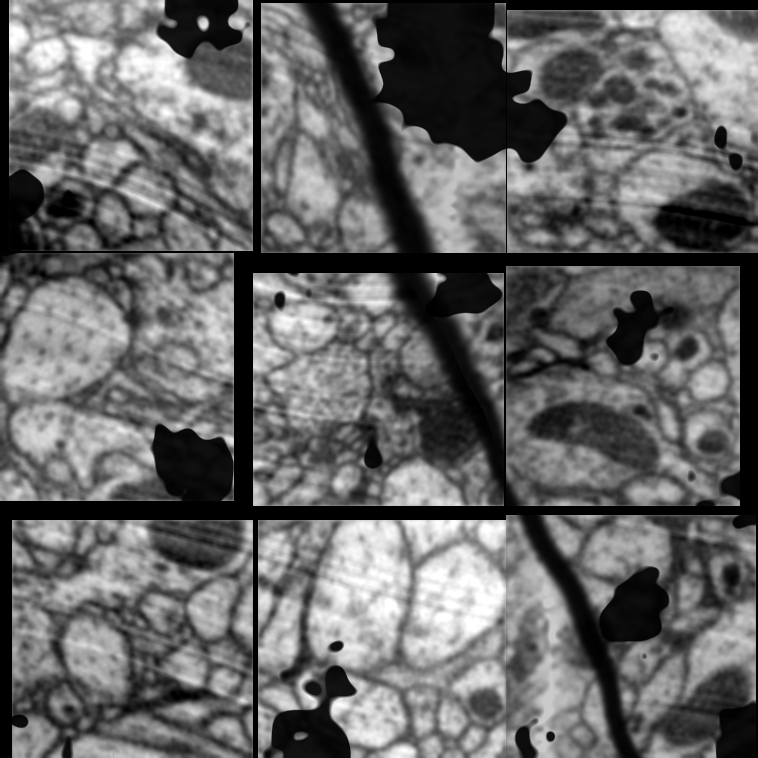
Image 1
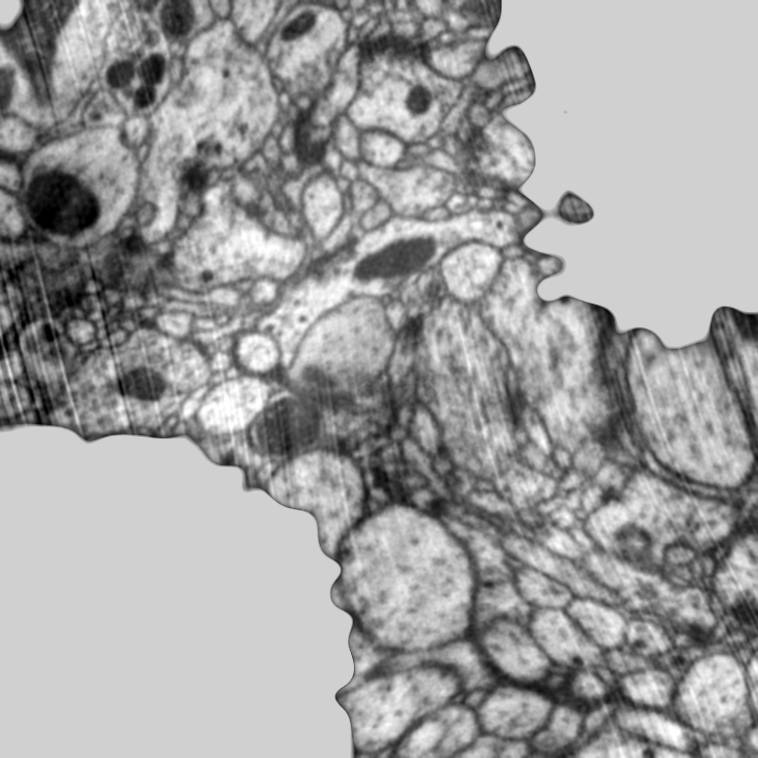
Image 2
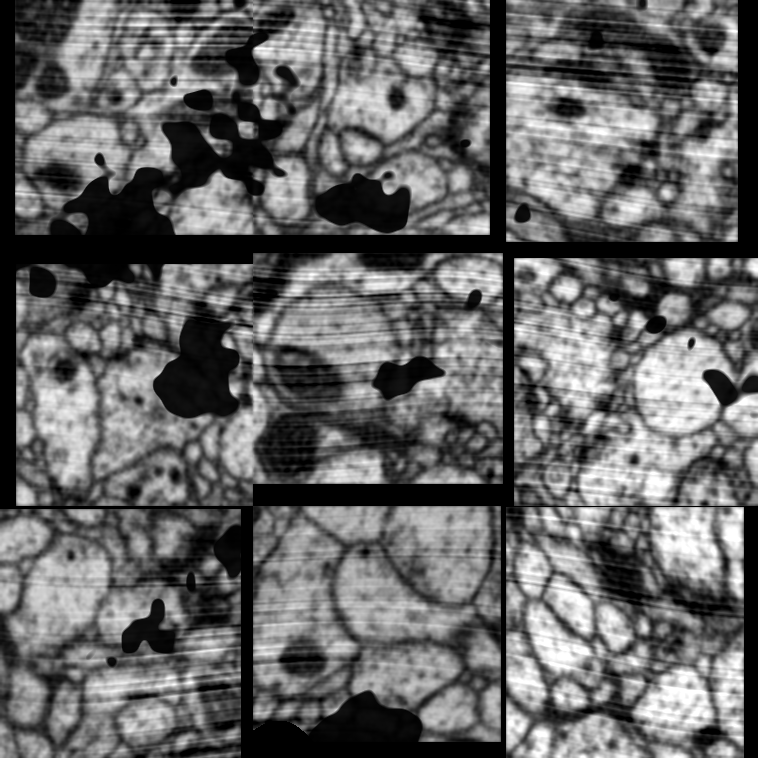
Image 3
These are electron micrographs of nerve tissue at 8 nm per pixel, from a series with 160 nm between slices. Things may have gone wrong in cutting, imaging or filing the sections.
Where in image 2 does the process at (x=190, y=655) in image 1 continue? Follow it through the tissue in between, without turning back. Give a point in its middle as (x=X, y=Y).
(x=648, y=690)

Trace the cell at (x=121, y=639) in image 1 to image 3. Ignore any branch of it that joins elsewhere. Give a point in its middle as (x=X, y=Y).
(x=679, y=710)

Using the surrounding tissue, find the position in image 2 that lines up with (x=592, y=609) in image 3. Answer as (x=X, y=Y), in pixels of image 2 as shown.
(x=625, y=626)

